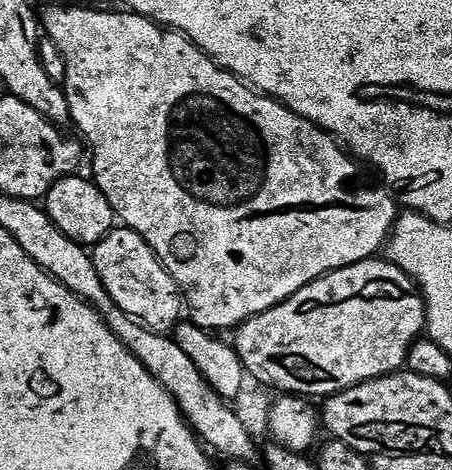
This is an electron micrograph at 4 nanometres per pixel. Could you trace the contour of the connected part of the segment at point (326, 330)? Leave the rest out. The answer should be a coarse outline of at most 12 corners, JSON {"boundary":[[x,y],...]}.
{"boundary":[[372,258],[254,316],[252,381],[330,398],[398,373],[427,306]]}

